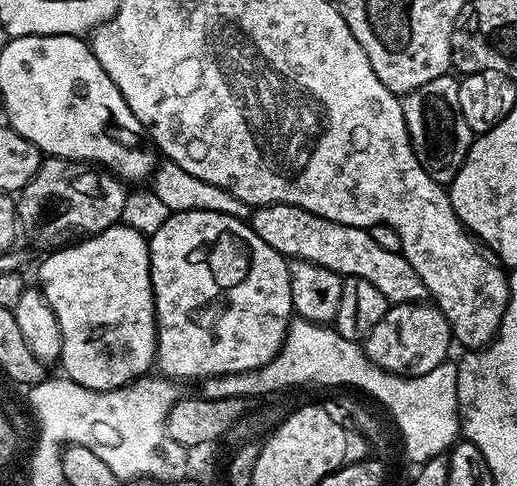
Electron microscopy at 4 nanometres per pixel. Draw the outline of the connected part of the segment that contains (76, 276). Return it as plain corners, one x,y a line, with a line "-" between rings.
124,224
113,225
104,231
95,233
77,243
67,244
53,251
47,252
46,257
38,265
38,281
42,291
42,298
50,304
50,310
56,315
60,323
60,335
62,336
62,356
60,365
63,365
65,376
71,377
76,383
80,383
89,389
95,389
103,393
109,389
119,389
121,385
128,385
132,381
145,377
151,372
158,352
158,324
154,314
154,292
152,291
152,279
150,278
150,242
148,237
138,230

